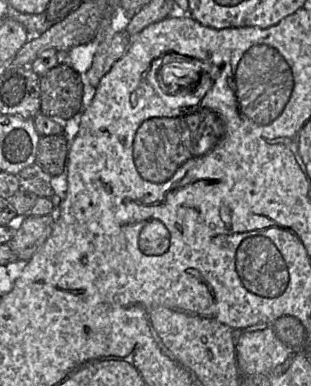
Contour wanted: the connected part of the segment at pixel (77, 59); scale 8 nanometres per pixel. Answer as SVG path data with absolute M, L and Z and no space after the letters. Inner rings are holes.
M88 43L73 47L67 52L58 52L58 64L69 65L81 76L85 90L84 107L89 101L92 102L96 93L96 88L88 80L87 71L93 63L94 54L98 46L93 43Z

